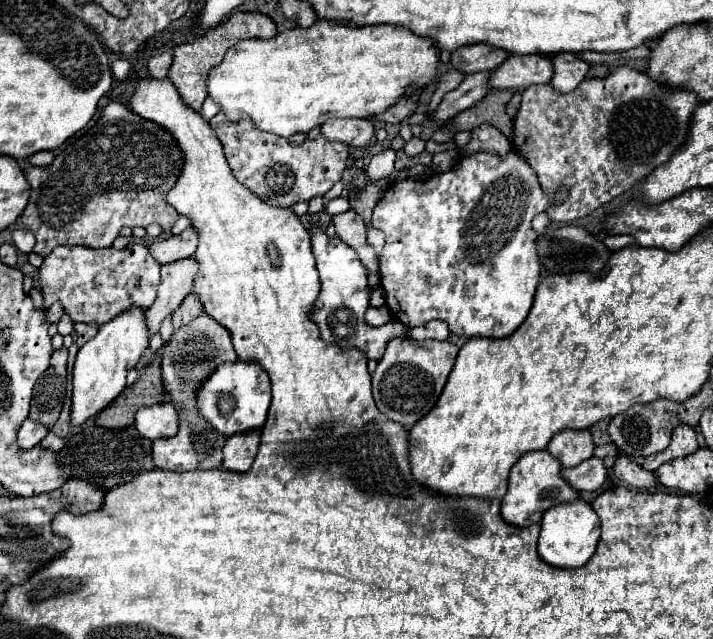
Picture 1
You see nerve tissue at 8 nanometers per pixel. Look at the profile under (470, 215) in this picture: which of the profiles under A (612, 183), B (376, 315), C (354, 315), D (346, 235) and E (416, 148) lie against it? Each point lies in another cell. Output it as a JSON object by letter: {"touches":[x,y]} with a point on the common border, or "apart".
{"A":{"touches":[536,176]},"B":{"touches":[389,310]},"C":{"touches":[401,322]},"D":{"touches":[377,262]},"E":"apart"}

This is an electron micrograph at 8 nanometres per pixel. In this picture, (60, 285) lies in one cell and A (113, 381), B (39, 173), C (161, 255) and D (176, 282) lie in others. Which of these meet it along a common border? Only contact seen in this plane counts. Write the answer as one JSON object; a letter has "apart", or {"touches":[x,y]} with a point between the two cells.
{"A":{"touches":[122,310]},"B":{"touches":[78,245]},"C":{"touches":[152,256]},"D":{"touches":[158,287]}}

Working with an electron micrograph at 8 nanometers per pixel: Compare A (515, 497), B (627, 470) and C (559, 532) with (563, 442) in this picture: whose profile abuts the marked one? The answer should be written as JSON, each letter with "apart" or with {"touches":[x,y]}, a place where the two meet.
{"A":{"touches":[555,457]},"B":"apart","C":"apart"}

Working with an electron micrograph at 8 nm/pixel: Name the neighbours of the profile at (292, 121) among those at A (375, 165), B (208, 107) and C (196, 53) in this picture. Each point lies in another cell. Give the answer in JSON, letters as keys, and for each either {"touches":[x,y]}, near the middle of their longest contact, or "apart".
{"A":"apart","B":{"touches":[214,102]},"C":{"touches":[228,49]}}

